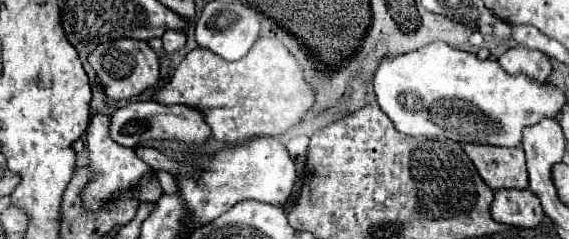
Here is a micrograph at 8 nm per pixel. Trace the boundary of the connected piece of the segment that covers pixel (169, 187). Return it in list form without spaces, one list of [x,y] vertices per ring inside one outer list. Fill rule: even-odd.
[[[155,171],[162,190],[167,194],[179,194],[177,181],[166,171]]]

